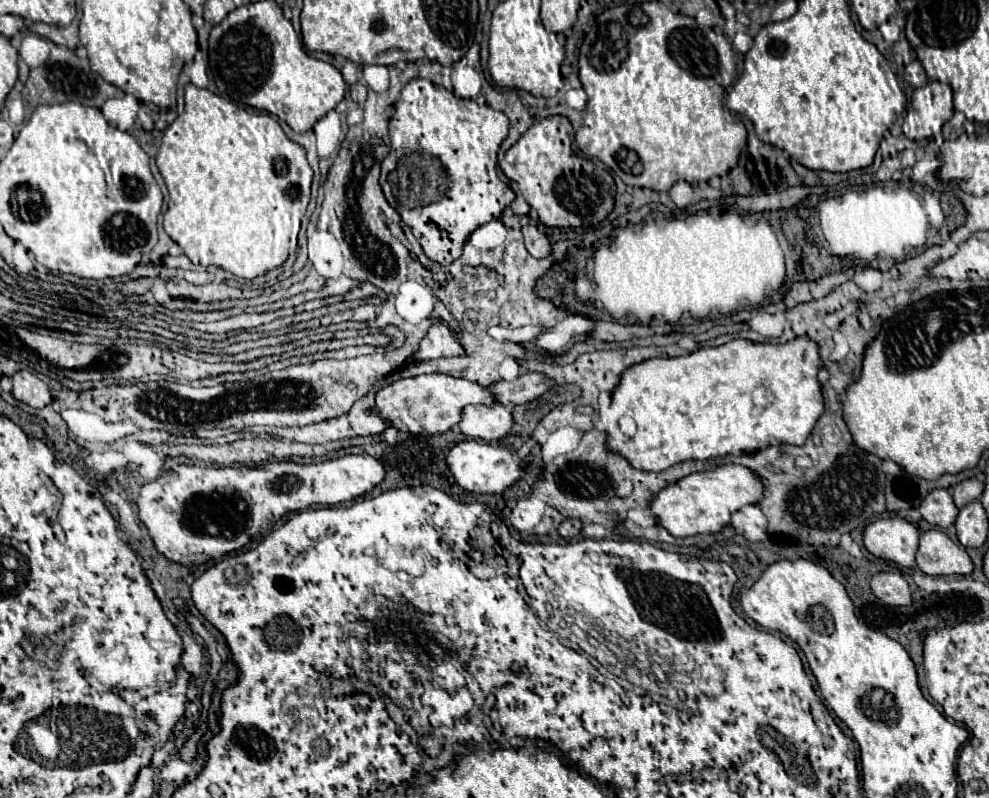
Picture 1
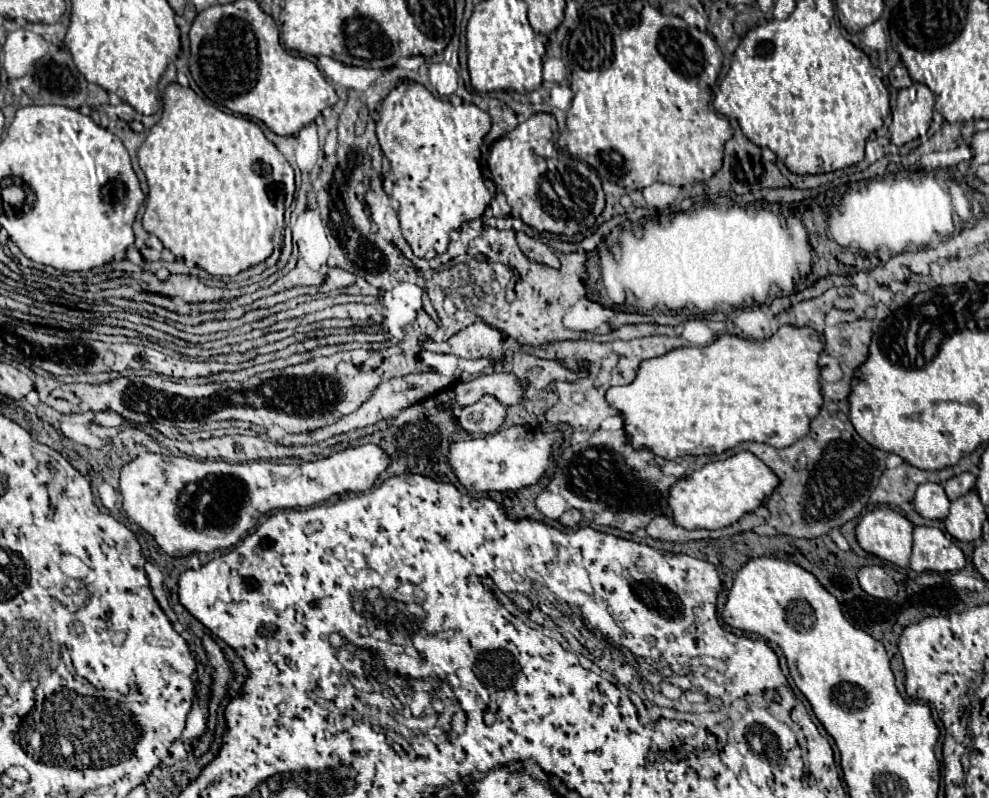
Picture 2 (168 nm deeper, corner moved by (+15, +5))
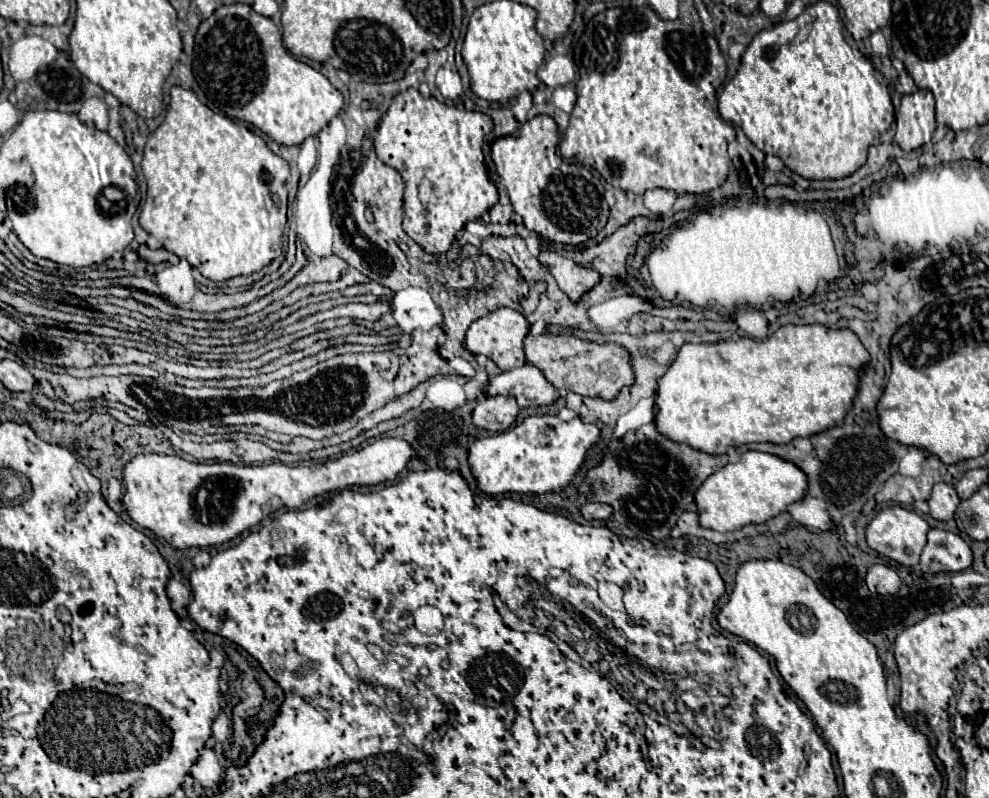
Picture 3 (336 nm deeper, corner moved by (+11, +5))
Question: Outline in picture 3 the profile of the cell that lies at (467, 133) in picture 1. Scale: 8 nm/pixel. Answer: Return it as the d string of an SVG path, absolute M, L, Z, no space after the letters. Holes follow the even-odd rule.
M414 88L400 92L392 100L388 112L384 114L380 126L374 134L376 156L384 164L388 164L400 172L400 176L406 184L402 228L426 252L430 252L430 254L448 252L448 248L456 240L456 232L462 230L466 222L480 218L484 212L488 212L498 202L498 192L496 192L494 182L486 174L484 154L482 154L484 136L492 132L492 126L494 126L492 118L482 114L482 112L468 112L468 110L458 110L454 106L446 106L432 96L424 98ZM422 178L428 178L432 184L432 192L430 192L430 198L426 202L422 202L418 196L418 186L420 186Z

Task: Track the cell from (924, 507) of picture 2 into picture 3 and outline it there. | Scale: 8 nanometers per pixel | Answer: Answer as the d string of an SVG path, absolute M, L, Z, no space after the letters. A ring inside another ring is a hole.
M936 484L928 500L930 516L936 520L950 520L960 504L960 498L952 484Z

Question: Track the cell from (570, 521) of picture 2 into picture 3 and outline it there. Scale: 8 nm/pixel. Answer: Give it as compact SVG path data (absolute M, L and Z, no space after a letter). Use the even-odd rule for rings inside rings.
M590 502L590 504L582 506L582 516L586 520L606 520L612 516L612 506L600 504L600 502Z

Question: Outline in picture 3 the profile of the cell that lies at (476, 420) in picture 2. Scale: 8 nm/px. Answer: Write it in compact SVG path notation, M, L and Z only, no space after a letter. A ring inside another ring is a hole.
M492 396L492 398L484 398L474 408L472 416L478 428L490 432L504 432L516 422L518 414L520 414L520 406L516 404L514 396Z

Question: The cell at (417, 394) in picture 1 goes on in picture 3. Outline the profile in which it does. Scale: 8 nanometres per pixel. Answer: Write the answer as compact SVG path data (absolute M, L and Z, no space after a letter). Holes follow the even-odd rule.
M532 364L498 374L488 382L488 396L514 396L522 408L528 406L548 406L558 400L556 388L546 380L546 376Z

